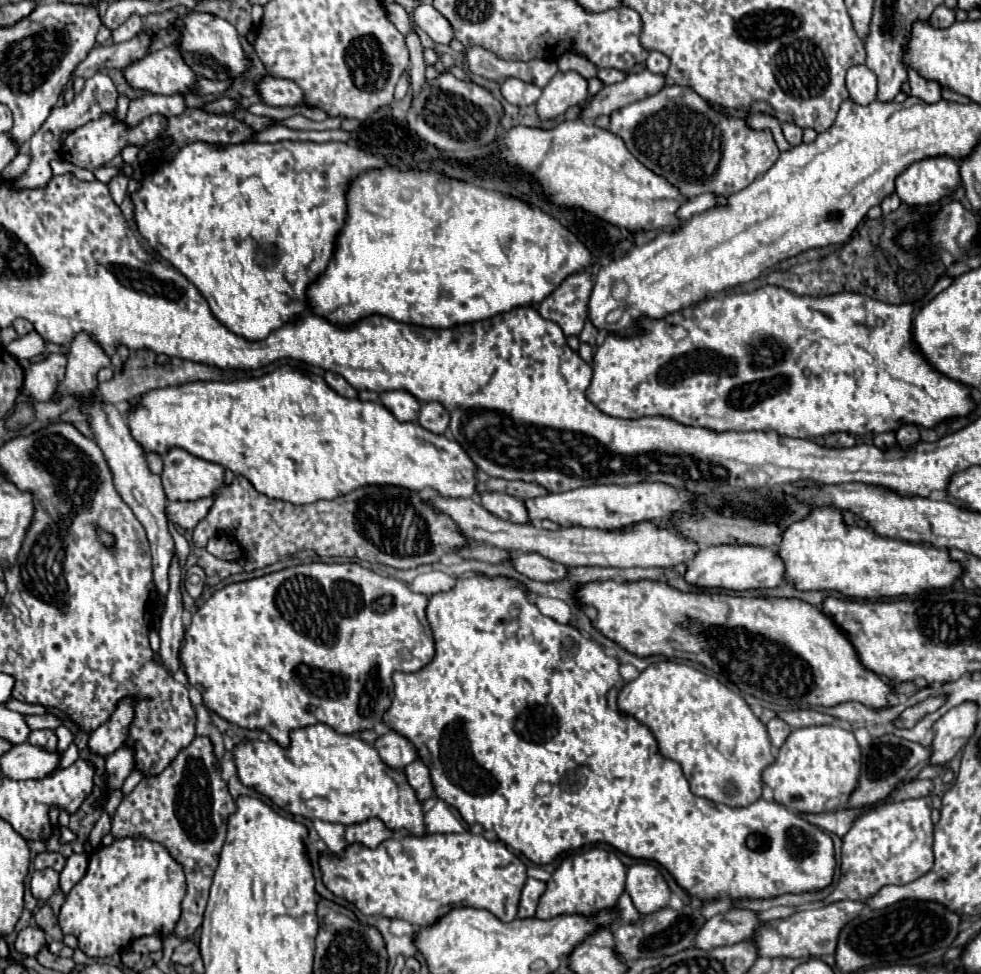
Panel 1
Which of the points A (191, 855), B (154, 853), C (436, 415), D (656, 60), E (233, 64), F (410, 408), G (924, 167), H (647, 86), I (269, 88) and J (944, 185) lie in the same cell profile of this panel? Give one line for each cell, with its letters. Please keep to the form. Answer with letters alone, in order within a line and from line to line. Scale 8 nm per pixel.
A
B
C
D
E
F
G J
H
I

